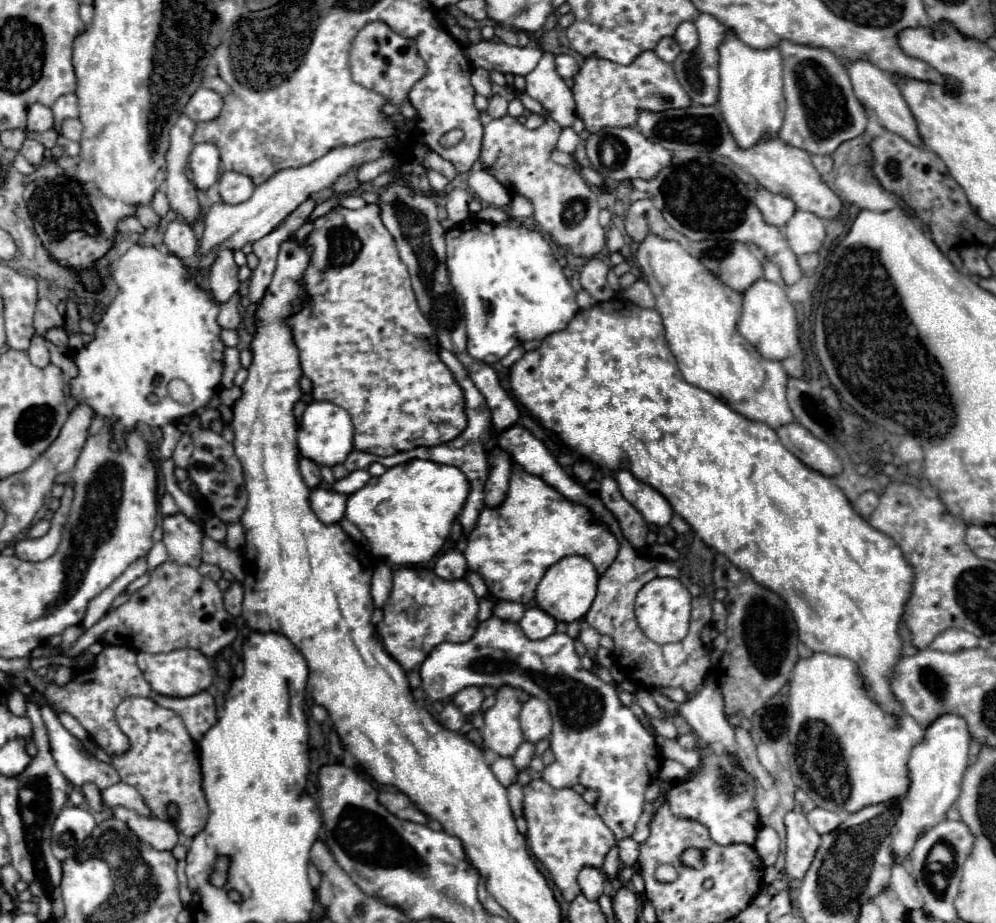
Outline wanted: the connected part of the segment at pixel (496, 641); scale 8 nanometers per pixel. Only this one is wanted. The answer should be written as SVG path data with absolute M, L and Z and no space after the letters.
M488 618L480 622L468 642L438 644L422 662L420 678L430 702L452 698L466 686L500 688L504 684L542 698L550 706L554 722L550 748L556 756L554 764L544 768L542 778L554 788L582 784L586 790L598 792L596 812L602 822L614 832L616 840L632 836L644 808L644 792L658 778L662 756L658 756L652 734L620 702L614 684L602 682L592 670L574 670L574 640L568 634L528 640L518 624Z

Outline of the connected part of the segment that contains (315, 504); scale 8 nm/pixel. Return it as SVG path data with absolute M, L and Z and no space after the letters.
M312 488L310 490L310 506L314 514L324 522L324 524L336 524L346 510L346 498L344 494L330 492L326 488Z

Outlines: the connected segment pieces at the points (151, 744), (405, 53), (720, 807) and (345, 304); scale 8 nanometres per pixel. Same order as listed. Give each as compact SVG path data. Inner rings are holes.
M130 696L116 708L116 722L130 740L130 748L124 754L110 756L110 764L120 774L122 782L134 786L144 796L154 816L174 822L178 832L184 836L196 836L206 826L208 804L202 792L198 744L190 738L182 718L176 712L158 706L150 698ZM168 804L176 804L178 808L176 820L166 812Z
M376 20L366 24L356 38L352 40L350 46L350 70L352 70L352 78L354 82L378 92L380 96L384 96L390 104L394 106L402 106L408 102L408 94L410 88L422 80L422 76L426 74L426 64L424 60L418 56L418 48L416 42L396 34L386 22Z
M702 750L704 762L702 770L690 772L688 780L674 782L666 794L666 802L670 806L672 800L672 814L684 820L698 820L710 832L710 838L716 844L754 844L758 834L758 814L756 814L756 782L754 778L738 766L736 758L728 754L718 756L714 750Z
M368 204L360 210L346 210L346 208L336 206L326 216L314 220L314 230L308 236L308 246L312 248L312 256L310 256L310 264L300 280L302 288L306 290L304 292L306 296L300 304L300 310L286 318L286 324L294 334L294 342L296 342L296 348L300 352L302 372L304 372L304 376L308 376L312 380L312 398L332 402L350 414L352 424L354 424L354 448L362 450L362 452L370 452L376 456L392 456L396 452L412 450L418 446L438 446L438 444L454 440L466 428L464 392L462 392L460 384L456 382L454 374L450 372L450 368L446 368L446 364L442 364L442 360L438 356L438 350L440 350L438 338L434 336L434 328L430 328L430 322L426 320L426 316L418 308L418 302L416 302L416 296L414 296L414 290L410 284L410 274L406 272L406 264L402 264L402 260L398 256L394 238L380 222L378 206Z

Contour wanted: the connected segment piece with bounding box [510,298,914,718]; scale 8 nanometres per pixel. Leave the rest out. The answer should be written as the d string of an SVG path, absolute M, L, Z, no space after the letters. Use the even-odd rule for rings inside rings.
M612 298L608 302L600 302L600 304L592 306L588 310L580 310L574 316L574 320L566 326L566 330L550 334L546 340L542 340L538 350L526 352L510 368L510 386L512 386L512 392L514 392L516 400L524 404L529 414L537 419L547 430L552 430L554 434L558 434L558 438L564 440L564 444L570 450L580 452L582 456L590 458L592 462L596 462L602 468L622 470L622 468L628 466L628 470L638 480L642 480L642 482L650 484L652 488L656 488L658 492L662 492L662 496L666 496L666 500L672 504L674 512L680 514L692 526L692 530L710 548L714 548L716 552L724 554L740 570L748 572L754 578L754 582L770 588L772 592L778 592L778 596L782 596L782 600L786 600L788 608L794 614L794 620L796 620L796 626L798 626L798 636L812 652L826 652L826 654L834 654L834 656L844 656L844 658L856 662L866 694L886 714L896 716L896 718L902 716L904 708L902 708L900 700L894 696L894 692L890 688L890 680L894 676L894 668L896 668L896 664L900 660L900 652L902 652L902 638L898 634L898 624L904 618L906 602L910 600L912 582L914 582L914 570L910 568L908 560L902 556L902 550L898 548L898 544L894 544L894 540L890 540L890 536L886 536L884 532L878 532L876 528L872 528L852 508L848 498L842 494L842 490L828 476L820 474L818 470L812 470L802 460L798 460L790 450L786 450L782 446L782 442L778 440L776 432L768 424L750 420L750 418L742 416L740 412L732 410L724 400L716 398L714 394L710 394L710 392L706 392L706 390L702 390L698 386L688 384L682 378L682 374L680 374L680 370L676 366L676 360L674 360L672 352L666 346L662 318L654 308L640 308L640 306L632 304L630 300Z

